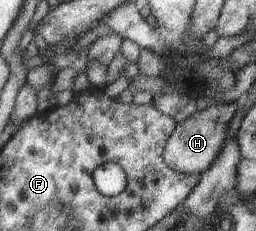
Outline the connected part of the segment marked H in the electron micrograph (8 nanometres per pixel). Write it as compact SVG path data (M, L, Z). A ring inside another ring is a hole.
M236 100L227 104L211 105L198 110L182 123L175 123L170 137L166 140L161 153L166 167L186 175L196 175L206 171L214 157L220 153L224 137L226 137L228 122L232 119L234 111L238 109Z

